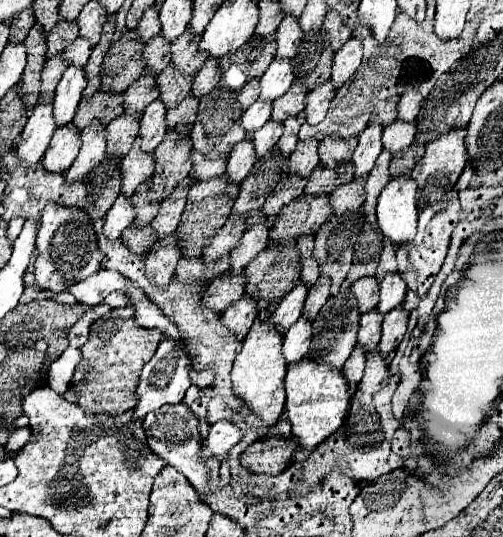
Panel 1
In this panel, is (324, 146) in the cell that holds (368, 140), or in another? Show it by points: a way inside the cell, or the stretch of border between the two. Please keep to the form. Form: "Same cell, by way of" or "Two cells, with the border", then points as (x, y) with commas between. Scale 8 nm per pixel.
Two cells, with the border (350, 163), (353, 151), (357, 148), (358, 145), (358, 136)

